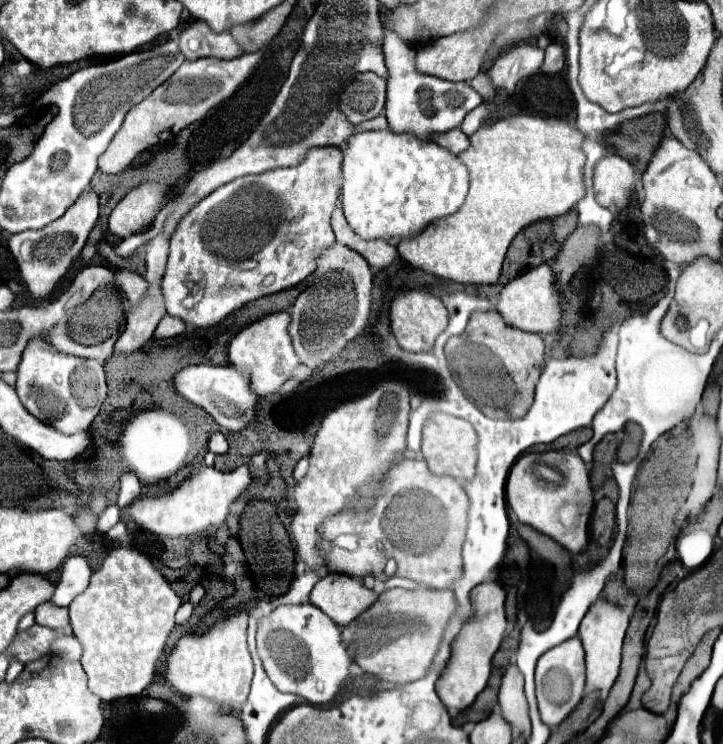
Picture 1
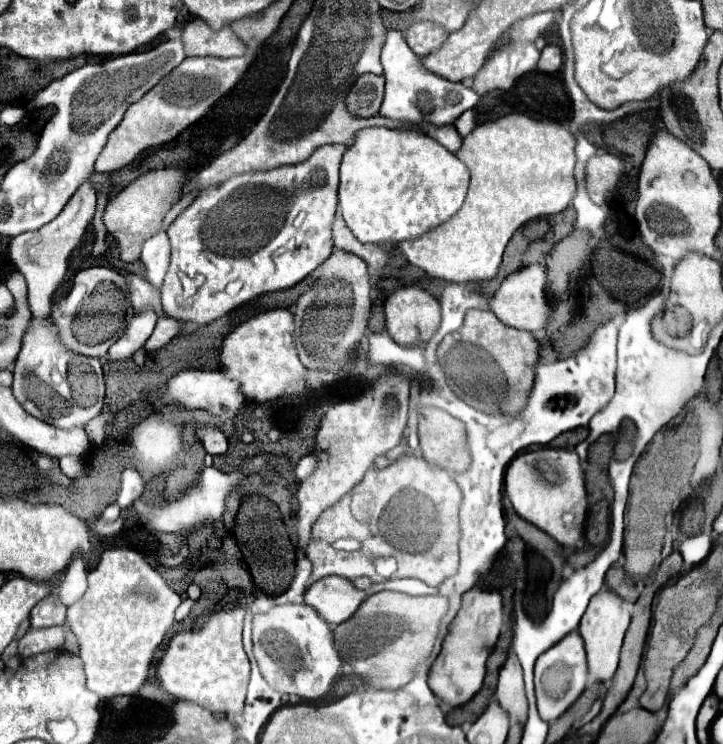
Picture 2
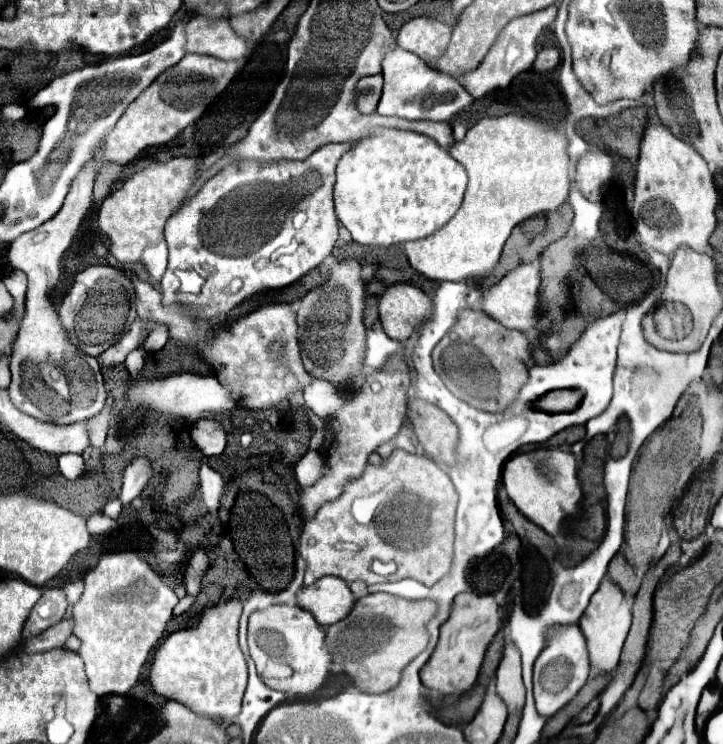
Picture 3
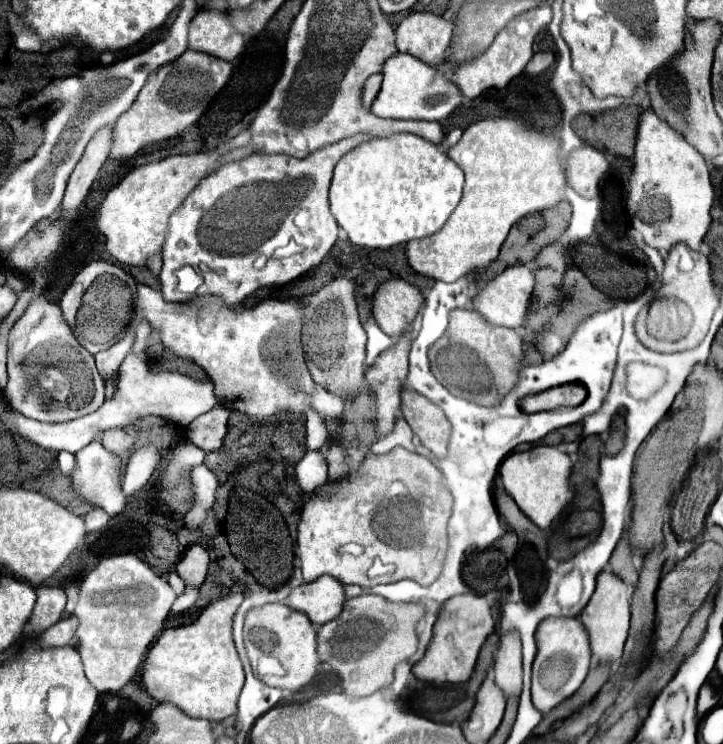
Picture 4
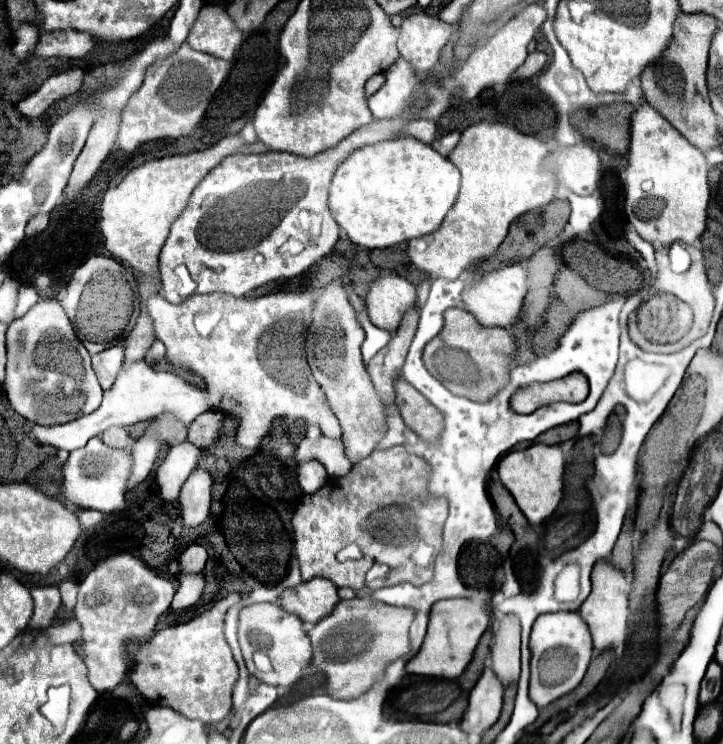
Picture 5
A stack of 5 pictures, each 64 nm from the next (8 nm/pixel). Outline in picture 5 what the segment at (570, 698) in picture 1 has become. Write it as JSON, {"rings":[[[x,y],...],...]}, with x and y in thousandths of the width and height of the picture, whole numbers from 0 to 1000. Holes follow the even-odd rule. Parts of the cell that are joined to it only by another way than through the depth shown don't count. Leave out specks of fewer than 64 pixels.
{"rings":[[[799,823],[747,825],[733,849],[733,876],[733,938],[744,952],[752,952],[802,919],[819,884],[819,858]]]}

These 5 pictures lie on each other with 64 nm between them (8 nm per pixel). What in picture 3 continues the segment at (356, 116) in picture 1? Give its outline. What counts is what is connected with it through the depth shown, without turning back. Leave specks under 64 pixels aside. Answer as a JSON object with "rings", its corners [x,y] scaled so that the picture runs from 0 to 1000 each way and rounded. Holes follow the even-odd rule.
{"rings":[[[528,99],[501,105],[495,110],[495,124],[492,124],[495,148],[503,153],[517,151],[523,134],[526,134],[526,124],[528,124]]]}

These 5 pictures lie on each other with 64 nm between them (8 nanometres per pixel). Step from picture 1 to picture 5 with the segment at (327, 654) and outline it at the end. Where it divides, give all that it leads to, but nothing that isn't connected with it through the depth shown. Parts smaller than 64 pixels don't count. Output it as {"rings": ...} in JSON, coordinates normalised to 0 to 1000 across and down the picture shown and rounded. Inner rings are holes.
{"rings":[[[385,812],[337,815],[329,825],[329,863],[343,903],[365,919],[401,925],[429,895],[432,871],[423,855],[420,836],[412,828],[393,823]]]}

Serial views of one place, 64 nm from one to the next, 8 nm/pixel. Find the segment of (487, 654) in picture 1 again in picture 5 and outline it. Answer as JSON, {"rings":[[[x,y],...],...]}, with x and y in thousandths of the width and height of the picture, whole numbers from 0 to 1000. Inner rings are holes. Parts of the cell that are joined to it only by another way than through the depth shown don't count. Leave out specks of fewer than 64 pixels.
{"rings":[[[647,804],[609,806],[595,817],[592,847],[578,879],[562,890],[562,901],[578,909],[600,909],[628,914],[647,895],[664,855],[678,839],[678,817],[669,809],[656,809]]]}

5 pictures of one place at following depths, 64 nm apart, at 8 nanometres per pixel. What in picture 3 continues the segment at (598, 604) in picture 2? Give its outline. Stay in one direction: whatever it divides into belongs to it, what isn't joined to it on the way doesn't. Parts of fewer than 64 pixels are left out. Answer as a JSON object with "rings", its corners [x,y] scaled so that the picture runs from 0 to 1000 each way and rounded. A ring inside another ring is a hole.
{"rings":[[[838,774],[833,780],[830,790],[822,796],[813,817],[808,820],[808,828],[799,833],[799,841],[805,844],[811,863],[813,863],[819,909],[824,909],[830,903],[846,903],[855,895],[858,876],[860,876],[866,852],[871,847],[871,817],[874,817],[874,801],[866,798],[855,785],[849,785]]]}

